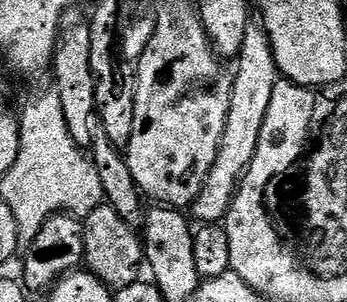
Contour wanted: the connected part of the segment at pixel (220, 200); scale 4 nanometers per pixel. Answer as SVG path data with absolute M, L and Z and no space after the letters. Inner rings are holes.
M256 23L249 24L246 39L242 39L240 55L235 58L234 65L230 115L226 115L226 127L218 155L214 159L214 167L210 167L210 175L202 191L190 207L191 216L196 216L200 223L220 223L227 218L228 208L232 206L236 190L240 188L240 178L254 159L254 151L258 151L258 135L262 135L262 123L266 123L266 111L270 108L276 82L281 80L268 33Z

